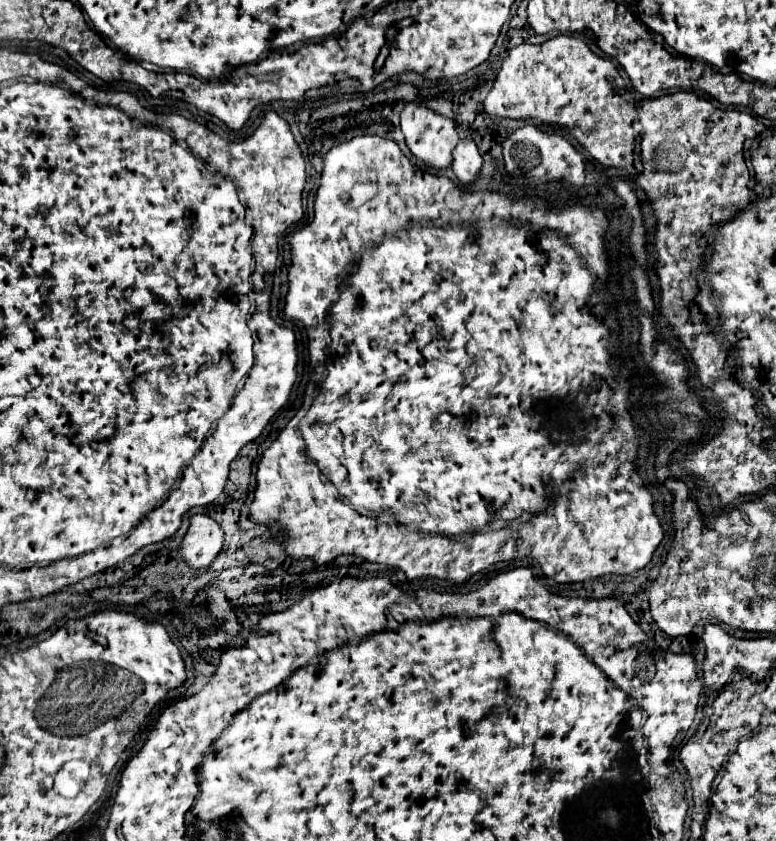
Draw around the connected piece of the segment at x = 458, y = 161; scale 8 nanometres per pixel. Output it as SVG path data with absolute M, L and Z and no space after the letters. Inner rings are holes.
M460 140L454 148L454 174L462 184L472 184L482 168L482 156L474 140Z

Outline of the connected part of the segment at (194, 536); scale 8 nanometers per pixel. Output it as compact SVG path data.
M190 518L190 528L182 540L182 558L192 568L204 568L220 554L224 530L212 518Z

